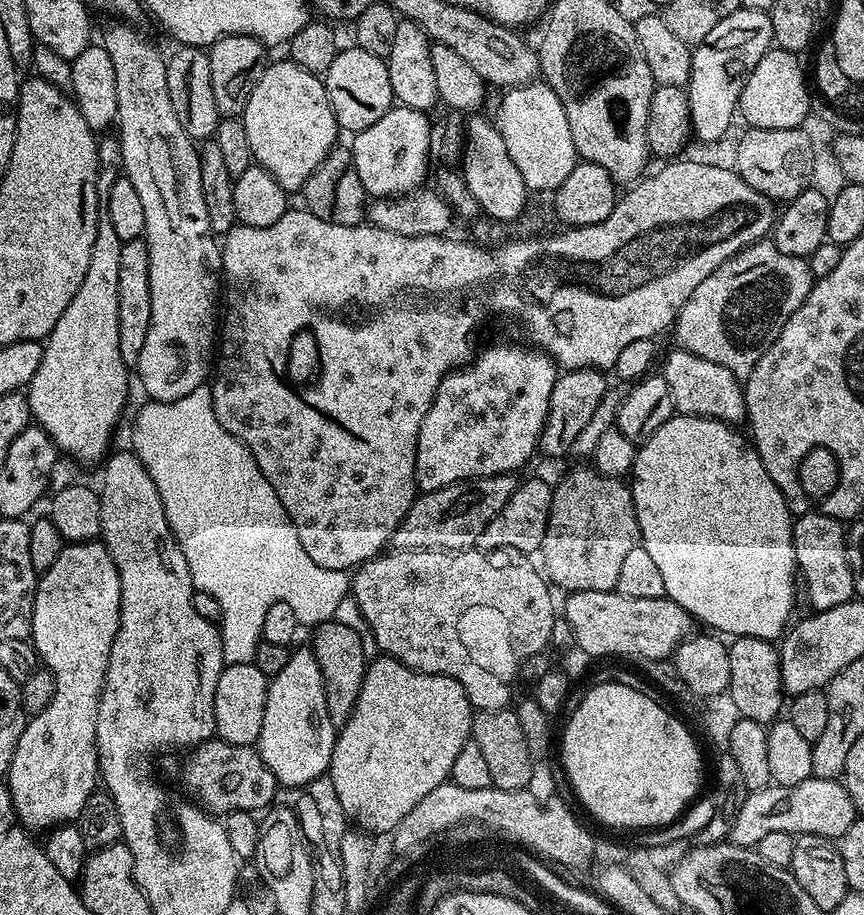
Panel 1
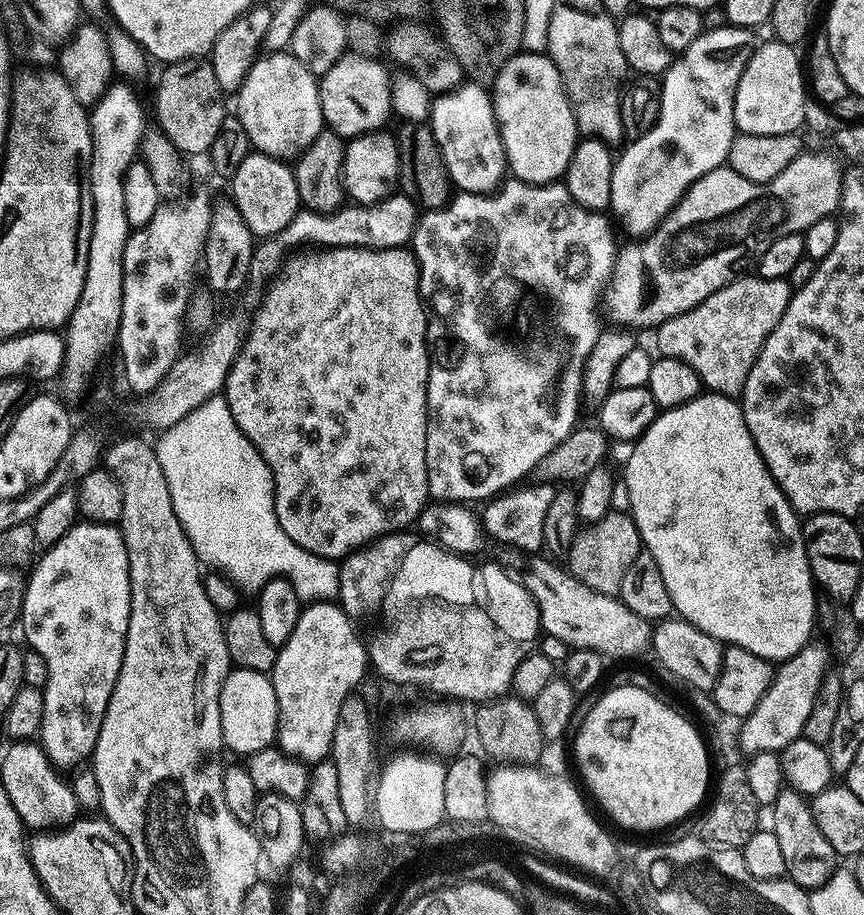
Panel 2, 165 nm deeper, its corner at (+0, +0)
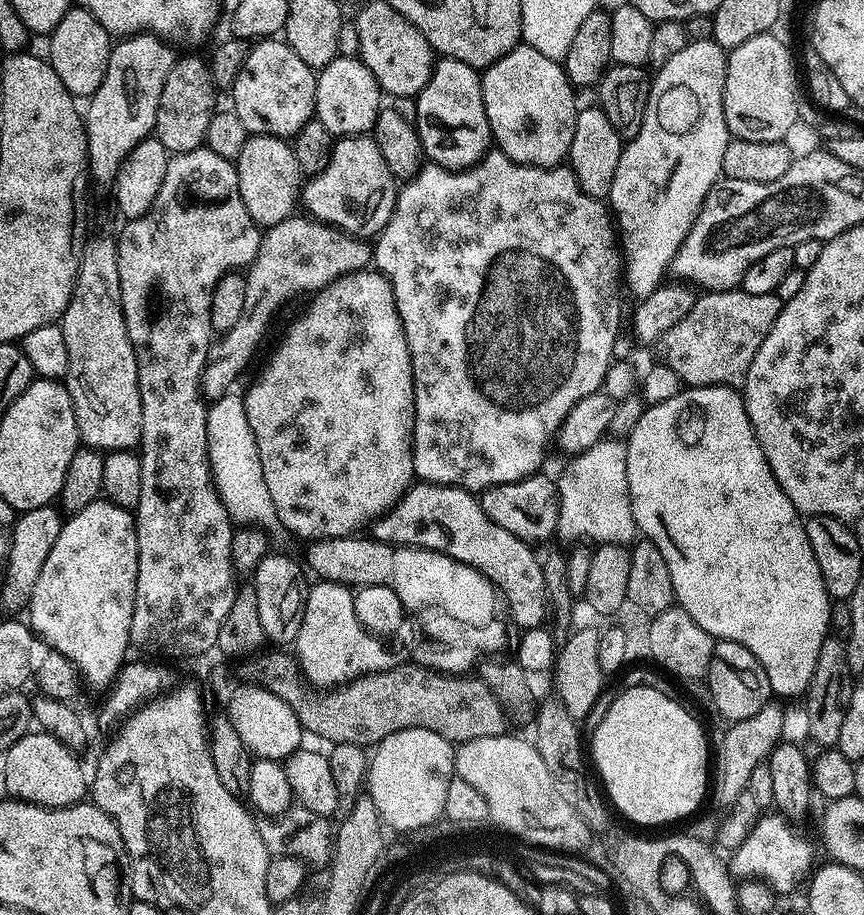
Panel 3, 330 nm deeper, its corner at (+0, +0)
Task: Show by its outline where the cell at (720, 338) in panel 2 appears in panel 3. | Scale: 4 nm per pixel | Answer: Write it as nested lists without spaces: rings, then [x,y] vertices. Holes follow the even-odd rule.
[[[743,290],[708,292],[701,295],[686,314],[658,341],[663,363],[678,374],[685,385],[694,388],[739,389],[766,338],[778,318],[782,301],[774,294],[746,294]]]

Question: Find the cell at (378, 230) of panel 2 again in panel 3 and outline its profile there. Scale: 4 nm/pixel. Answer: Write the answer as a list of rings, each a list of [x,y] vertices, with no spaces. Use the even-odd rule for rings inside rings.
[[[300,215],[288,216],[265,229],[261,235],[258,254],[244,274],[247,282],[241,315],[209,345],[208,360],[201,374],[201,395],[207,401],[217,400],[231,391],[233,383],[261,344],[272,316],[288,300],[306,292],[320,291],[330,281],[346,273],[363,271],[373,261],[373,247],[365,239],[354,237],[315,217]]]

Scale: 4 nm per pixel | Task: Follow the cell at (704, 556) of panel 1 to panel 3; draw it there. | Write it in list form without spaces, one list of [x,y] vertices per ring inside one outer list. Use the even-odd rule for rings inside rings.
[[[685,387],[667,402],[658,402],[645,407],[642,418],[638,418],[638,426],[634,426],[634,430],[626,438],[626,443],[628,445],[626,478],[634,522],[639,535],[654,542],[662,553],[662,558],[666,558],[666,566],[670,570],[670,582],[674,586],[676,595],[675,603],[686,614],[690,614],[690,618],[694,618],[694,622],[698,622],[702,630],[709,632],[716,640],[733,640],[746,646],[746,650],[750,650],[750,654],[754,654],[754,658],[762,662],[770,678],[770,686],[777,697],[803,697],[808,691],[814,666],[818,662],[818,650],[822,650],[822,642],[830,636],[828,632],[830,597],[822,582],[822,570],[818,570],[818,558],[814,558],[814,550],[810,550],[810,538],[806,538],[805,517],[796,511],[790,498],[786,498],[782,486],[778,486],[766,462],[766,454],[762,454],[762,446],[751,424],[748,423],[743,395],[734,388]]]

